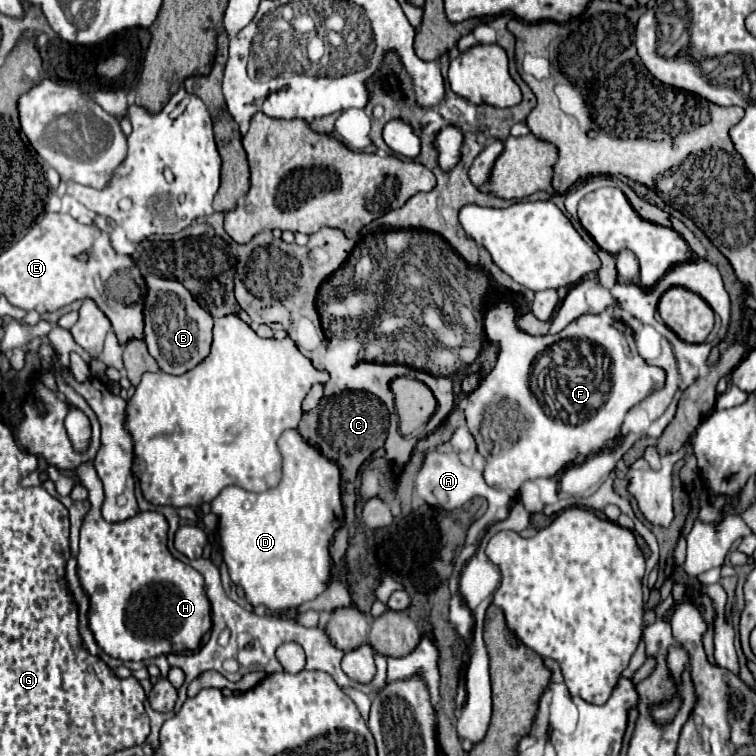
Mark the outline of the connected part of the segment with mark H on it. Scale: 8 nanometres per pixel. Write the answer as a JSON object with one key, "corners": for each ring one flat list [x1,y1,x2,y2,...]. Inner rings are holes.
{"corners":[[82,462,76,468,80,484,88,490,88,500,92,504,82,530,80,530,80,554,78,554,78,576,82,588,90,596,88,622,98,646,112,658,120,660,150,660,162,654,196,650,202,636,210,630,210,602,204,592,202,576,188,564,176,560,166,548,168,522,158,512,140,512,124,522,106,522,100,516,100,504,104,498,100,478,92,462],[130,610,130,618,122,618]]}

